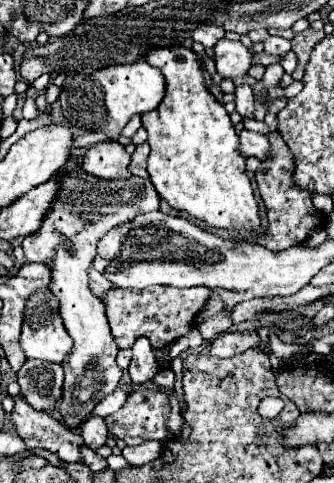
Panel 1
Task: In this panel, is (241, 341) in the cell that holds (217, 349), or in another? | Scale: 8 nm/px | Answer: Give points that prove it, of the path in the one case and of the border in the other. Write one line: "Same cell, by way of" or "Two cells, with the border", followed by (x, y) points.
Same cell, by way of (227, 343)

